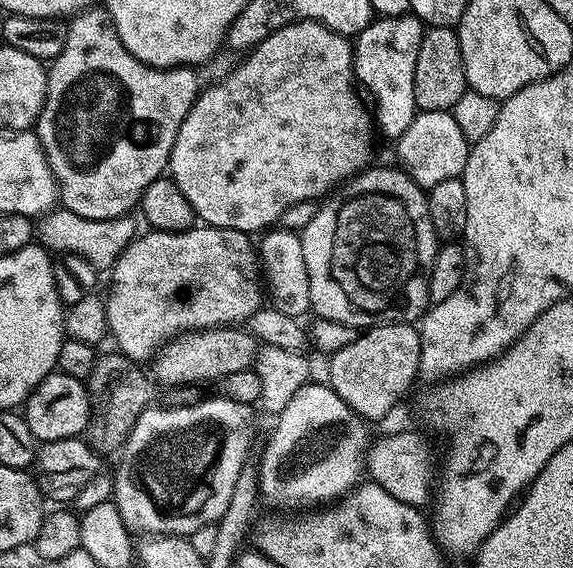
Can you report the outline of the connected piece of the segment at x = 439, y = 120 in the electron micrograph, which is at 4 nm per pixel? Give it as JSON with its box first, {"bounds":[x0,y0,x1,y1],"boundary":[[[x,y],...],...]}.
{"bounds":[395,111,470,190],"boundary":[[[451,111],[421,112],[406,126],[404,133],[395,141],[396,152],[400,155],[399,167],[418,187],[425,190],[438,186],[438,182],[463,177],[468,161],[470,142],[462,134],[458,122],[454,122]]]}

